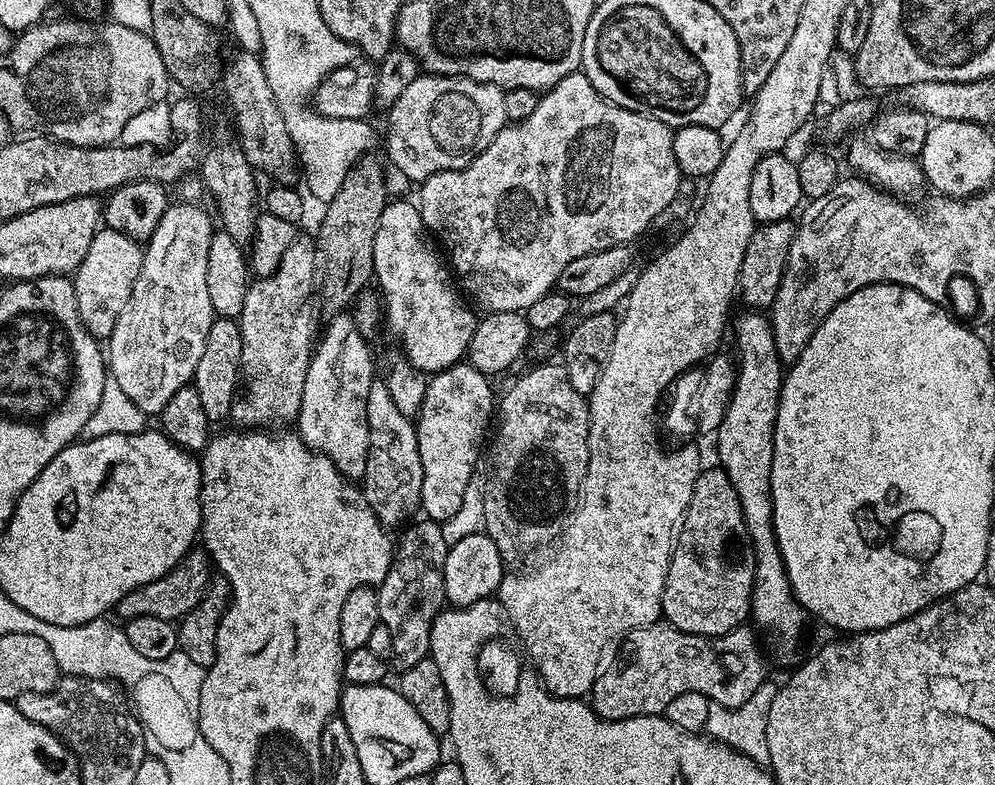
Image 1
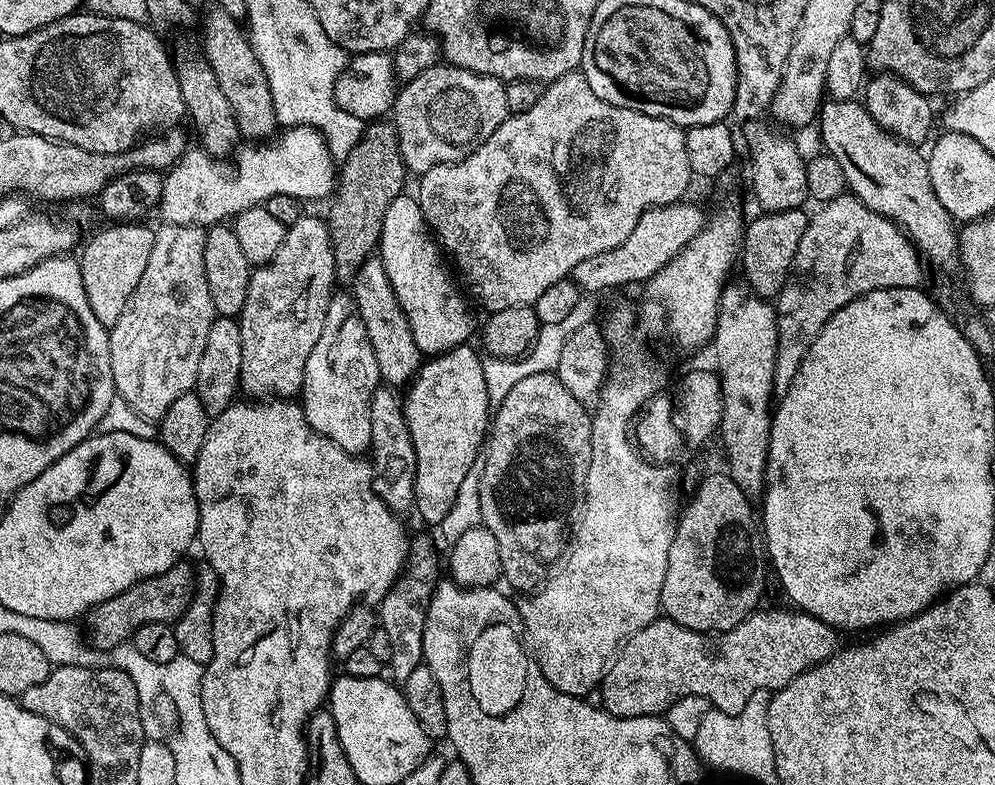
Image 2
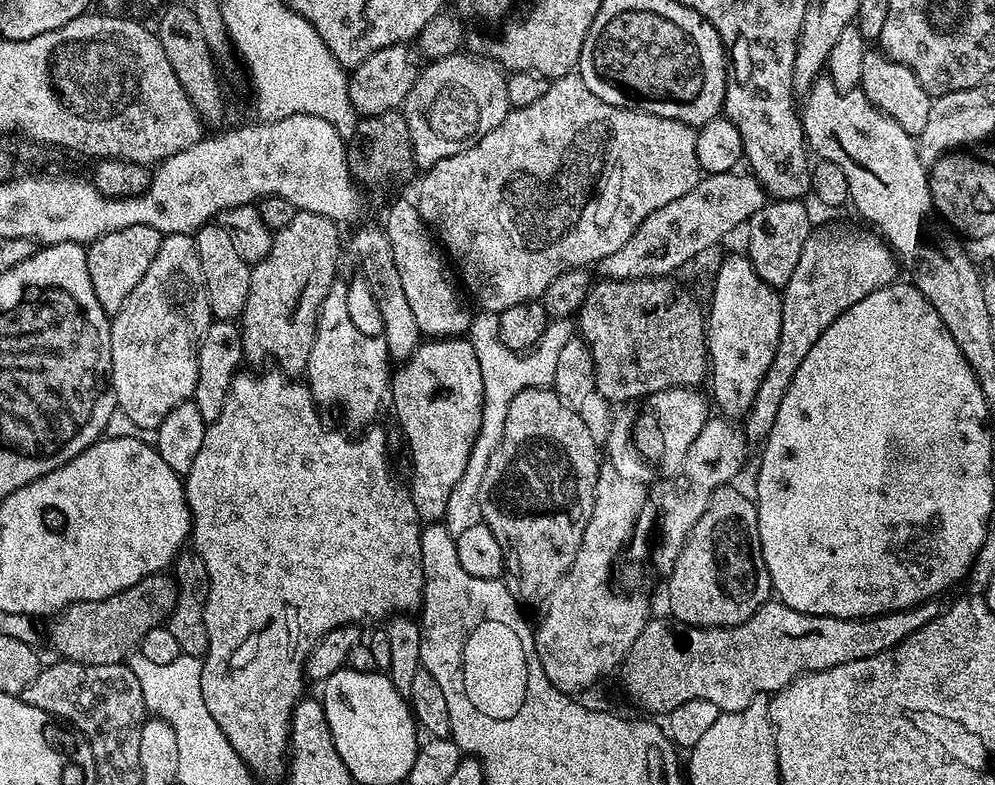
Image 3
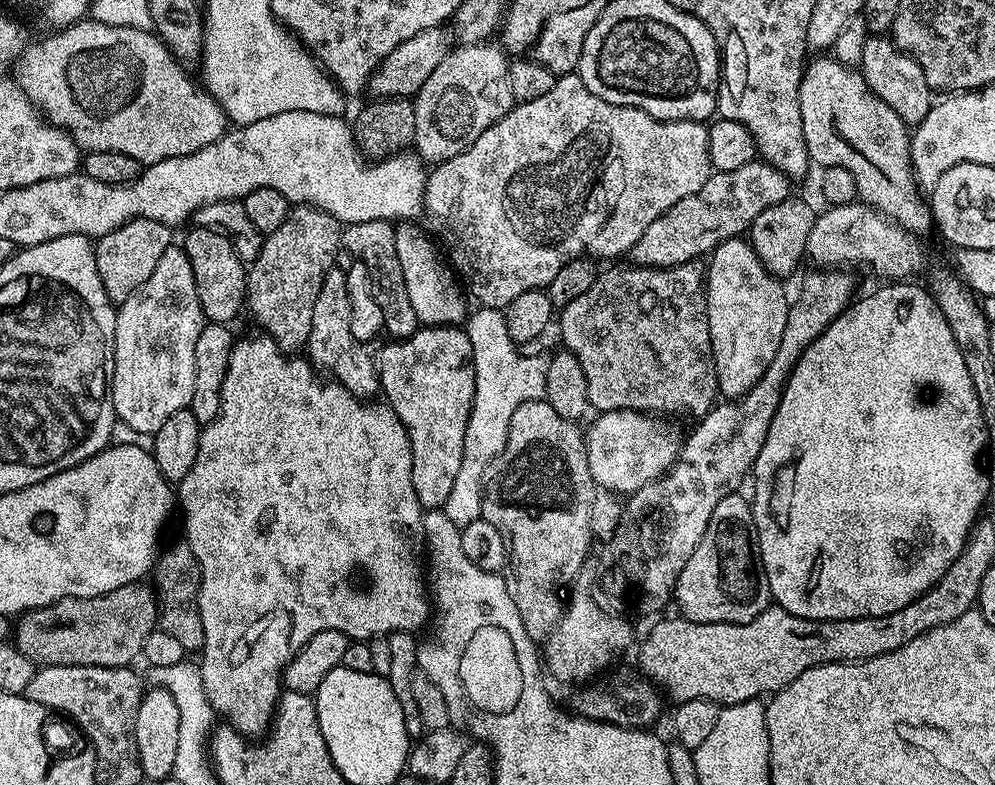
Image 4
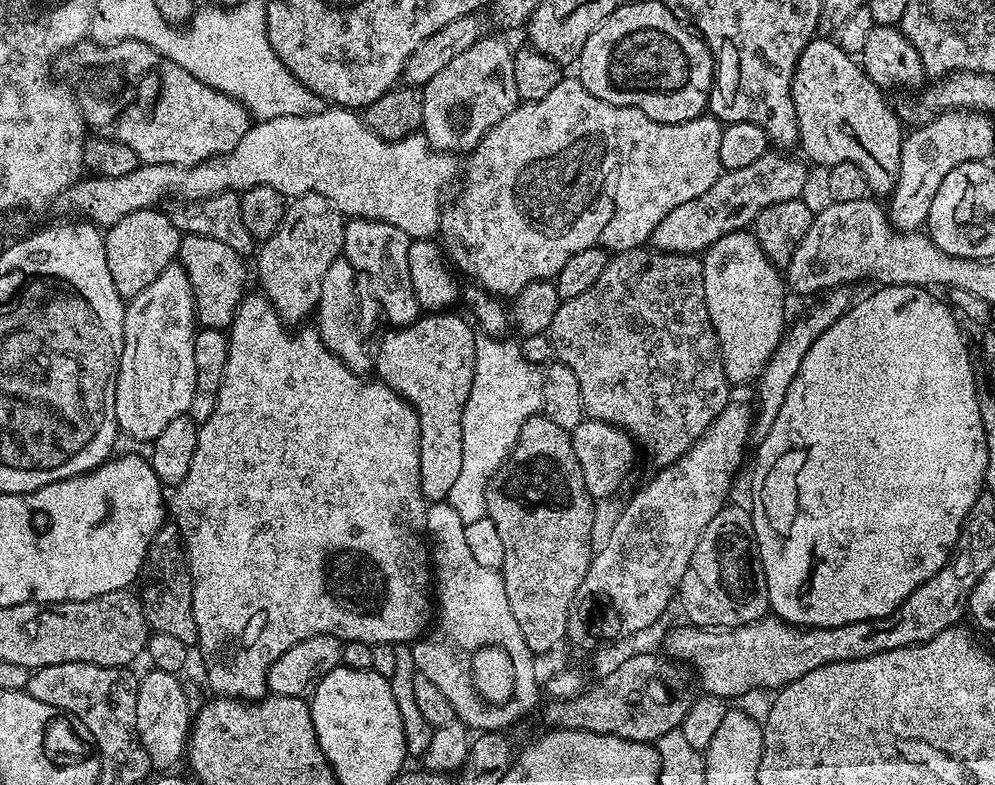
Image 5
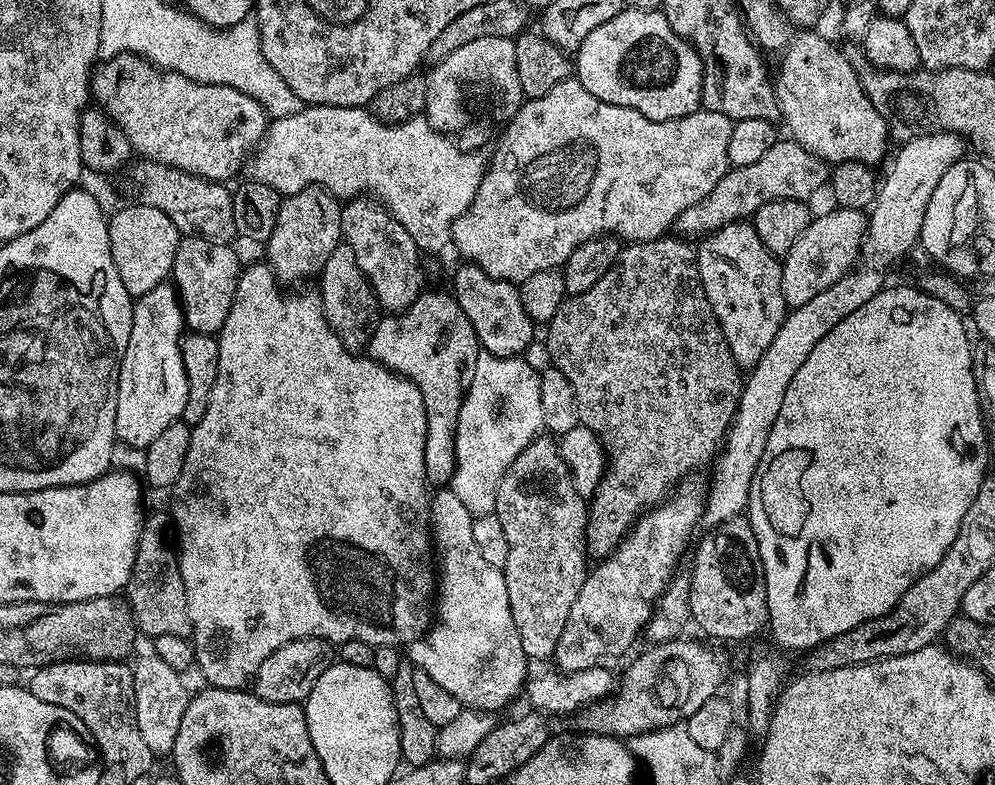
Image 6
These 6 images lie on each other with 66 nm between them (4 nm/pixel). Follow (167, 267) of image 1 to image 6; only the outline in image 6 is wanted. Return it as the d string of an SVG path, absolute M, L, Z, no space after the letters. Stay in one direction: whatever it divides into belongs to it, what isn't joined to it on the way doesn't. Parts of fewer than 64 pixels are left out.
M171 283L154 286L142 294L132 305L132 325L130 342L122 358L120 377L118 378L118 402L116 403L116 439L126 446L148 449L150 442L166 430L166 426L177 423L186 410L186 366L182 366L180 341L185 335L184 312L180 309L180 297Z

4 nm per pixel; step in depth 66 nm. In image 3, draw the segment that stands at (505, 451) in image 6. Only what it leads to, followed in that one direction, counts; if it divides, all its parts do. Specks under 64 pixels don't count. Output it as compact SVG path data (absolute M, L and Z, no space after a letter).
M477 311L472 317L472 324L466 333L466 339L474 346L478 354L478 367L482 369L482 424L478 426L478 436L474 438L474 446L470 450L470 462L466 462L466 470L462 470L462 478L458 478L454 490L450 490L450 499L446 502L446 514L442 523L452 536L462 534L462 530L470 530L470 526L481 523L480 519L480 487L482 474L486 474L486 462L490 462L490 454L502 440L502 430L506 426L506 410L510 410L510 402L522 390L527 388L547 388L554 378L554 369L558 366L558 354L566 342L574 339L574 324L571 319L552 320L536 347L521 354L512 352L500 340L500 317L495 312Z

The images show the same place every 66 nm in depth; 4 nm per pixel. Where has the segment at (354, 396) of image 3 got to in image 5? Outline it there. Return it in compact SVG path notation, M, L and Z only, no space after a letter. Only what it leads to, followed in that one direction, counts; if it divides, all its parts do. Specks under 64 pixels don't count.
M337 258L330 262L326 274L322 278L322 294L314 313L314 327L320 333L322 342L352 372L367 373L373 367L374 356L364 345L364 336L356 325L356 279L358 273L350 262Z

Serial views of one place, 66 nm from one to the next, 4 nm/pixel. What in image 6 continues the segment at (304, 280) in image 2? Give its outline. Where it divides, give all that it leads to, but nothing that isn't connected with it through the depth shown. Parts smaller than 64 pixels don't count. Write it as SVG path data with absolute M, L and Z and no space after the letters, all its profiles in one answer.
M303 188L280 201L278 222L274 234L266 241L268 257L266 263L277 280L284 286L296 286L299 280L319 277L326 266L326 258L342 243L340 227L341 201L324 188Z

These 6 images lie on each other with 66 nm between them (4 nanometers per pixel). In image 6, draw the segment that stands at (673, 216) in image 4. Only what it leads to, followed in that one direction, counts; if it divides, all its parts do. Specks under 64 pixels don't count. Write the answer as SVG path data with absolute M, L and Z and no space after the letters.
M780 138L758 162L750 166L729 167L728 172L702 198L702 202L694 202L694 206L682 210L676 220L675 231L684 238L703 238L718 231L722 226L747 221L756 215L756 212L766 206L766 202L775 200L803 200L811 201L811 196L820 187L827 185L830 180L830 168L825 161L812 156L801 144L791 138Z

